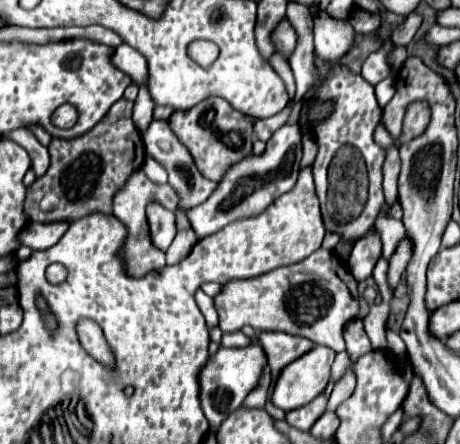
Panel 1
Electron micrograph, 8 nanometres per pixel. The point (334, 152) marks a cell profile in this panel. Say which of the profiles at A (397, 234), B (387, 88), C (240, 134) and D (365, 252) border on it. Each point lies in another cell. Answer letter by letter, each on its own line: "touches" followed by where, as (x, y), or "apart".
A: touches (377, 216)
B: touches (376, 98)
C: apart
D: touches (365, 233)

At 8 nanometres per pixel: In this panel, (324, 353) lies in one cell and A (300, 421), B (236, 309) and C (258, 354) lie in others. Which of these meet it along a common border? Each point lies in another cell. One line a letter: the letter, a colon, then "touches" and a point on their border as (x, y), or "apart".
A: touches (305, 404)
B: touches (327, 346)
C: apart

